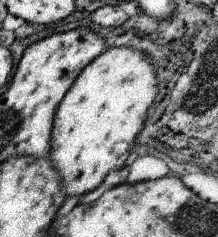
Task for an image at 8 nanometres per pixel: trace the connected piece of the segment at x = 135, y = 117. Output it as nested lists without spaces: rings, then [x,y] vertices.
[[[108,48],[104,56],[96,56],[84,72],[80,72],[80,80],[76,80],[76,88],[68,92],[68,100],[60,104],[60,116],[56,116],[56,140],[52,140],[52,152],[48,154],[50,164],[60,168],[58,176],[64,182],[64,188],[68,188],[66,198],[76,202],[78,196],[94,192],[112,170],[120,170],[120,166],[126,162],[126,156],[134,144],[136,134],[144,126],[144,116],[148,106],[154,102],[156,96],[156,76],[150,66],[150,58],[136,48]]]

